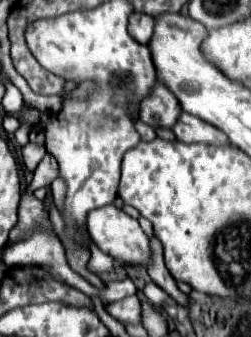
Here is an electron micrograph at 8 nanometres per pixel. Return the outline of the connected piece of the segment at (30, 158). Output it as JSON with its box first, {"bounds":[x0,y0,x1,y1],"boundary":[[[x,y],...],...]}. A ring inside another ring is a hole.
{"bounds":[23,143,45,171],"boundary":[[[29,143],[23,147],[23,161],[25,161],[25,167],[27,171],[35,171],[35,167],[39,165],[39,161],[43,159],[45,155],[45,147],[43,145],[35,145],[35,143]]]}

